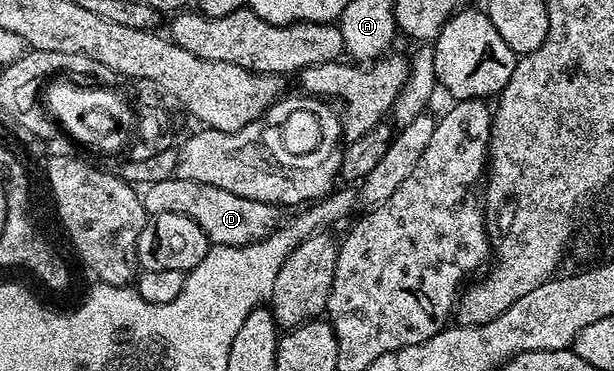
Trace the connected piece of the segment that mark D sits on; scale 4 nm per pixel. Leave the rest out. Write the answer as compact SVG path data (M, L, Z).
M176 177L148 184L141 196L146 214L150 216L161 213L185 214L191 221L198 223L210 244L213 245L242 247L254 243L256 239L264 239L269 232L276 231L283 219L282 212L278 208L267 205L263 201L235 197L235 193L227 193L227 189Z

